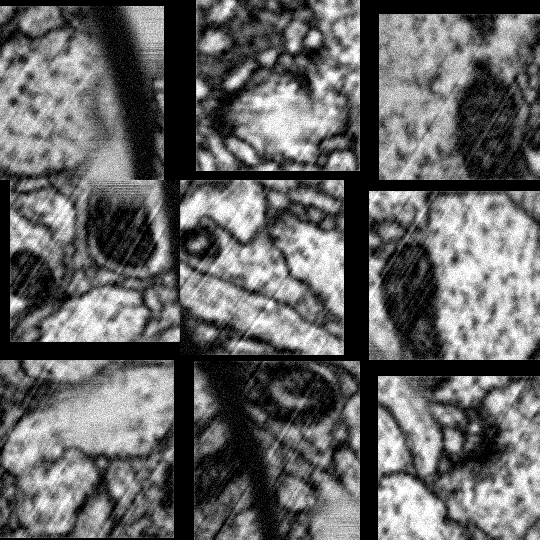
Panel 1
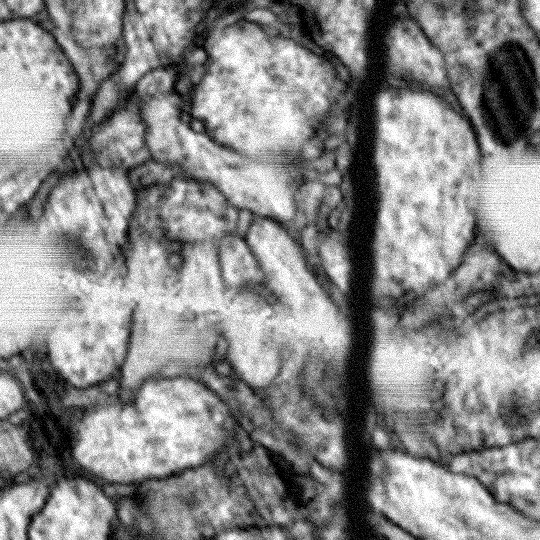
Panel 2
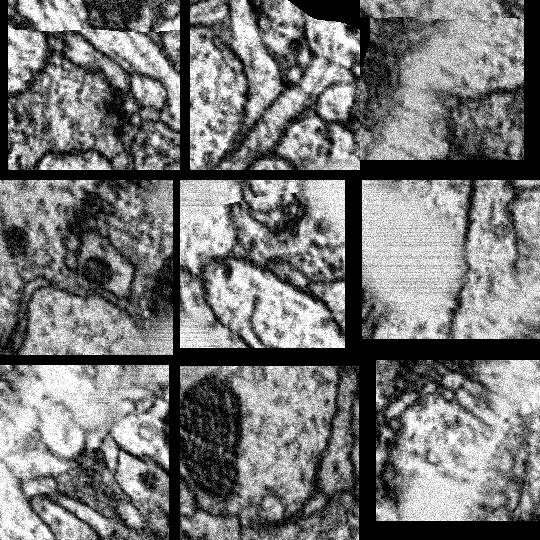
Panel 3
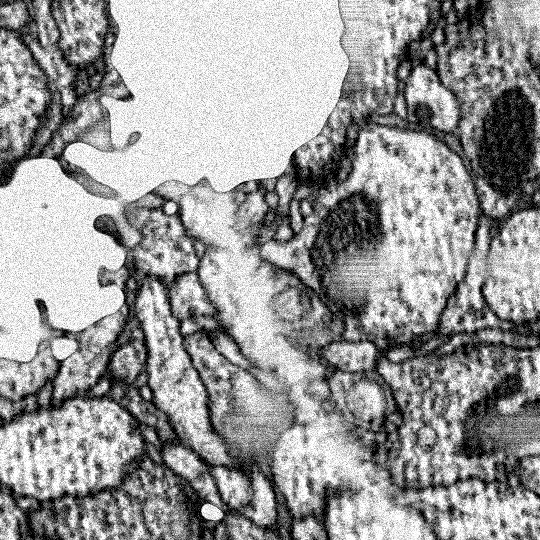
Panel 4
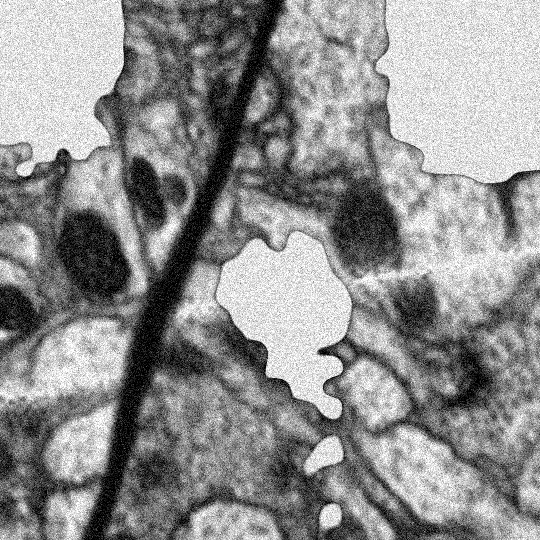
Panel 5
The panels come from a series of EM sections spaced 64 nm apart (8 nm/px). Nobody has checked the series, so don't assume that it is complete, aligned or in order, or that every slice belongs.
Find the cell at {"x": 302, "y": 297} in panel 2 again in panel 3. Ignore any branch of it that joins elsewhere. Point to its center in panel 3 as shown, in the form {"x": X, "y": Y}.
{"x": 64, "y": 439}

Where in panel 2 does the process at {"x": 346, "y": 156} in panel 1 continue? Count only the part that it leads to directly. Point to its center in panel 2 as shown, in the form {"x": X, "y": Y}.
{"x": 307, "y": 199}

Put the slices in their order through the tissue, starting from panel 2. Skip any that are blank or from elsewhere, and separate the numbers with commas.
2, 4, 3, 5, 1

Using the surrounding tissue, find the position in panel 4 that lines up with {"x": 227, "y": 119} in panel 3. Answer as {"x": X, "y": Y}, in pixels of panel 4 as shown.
{"x": 24, "y": 124}

